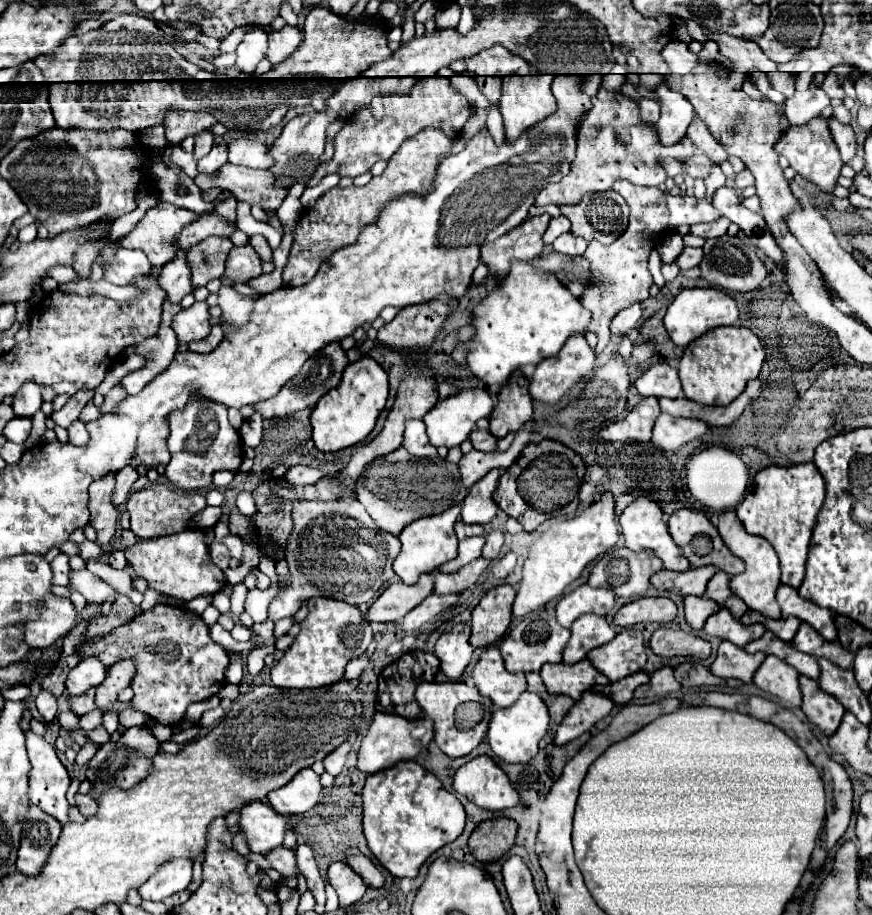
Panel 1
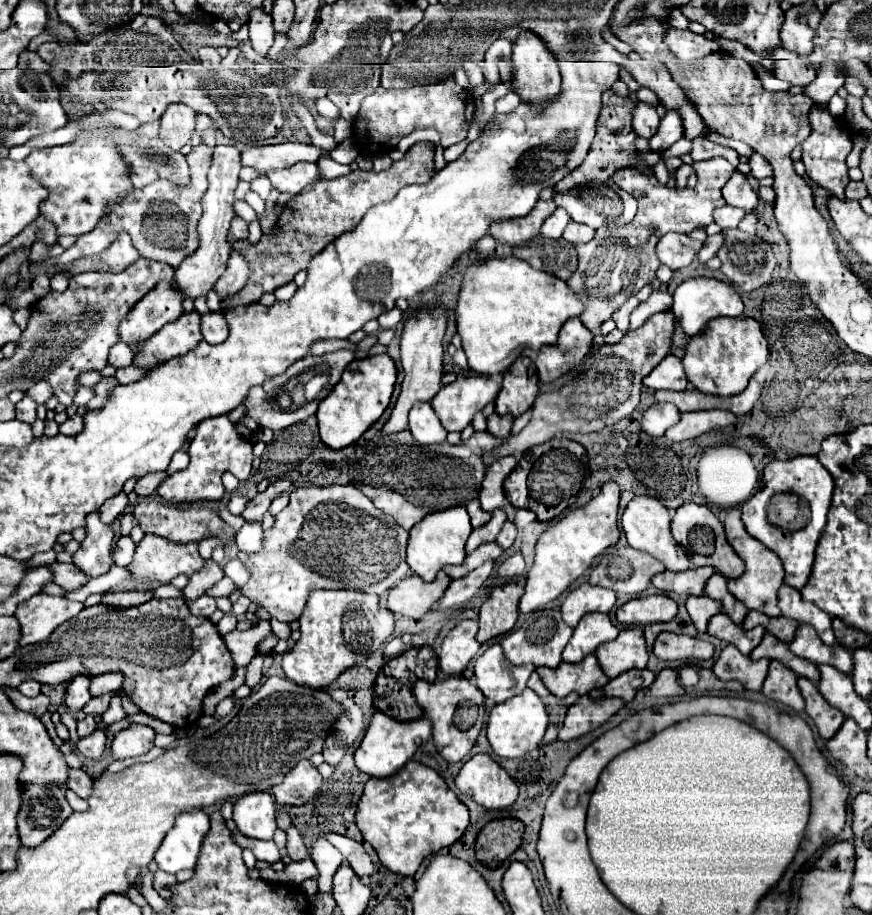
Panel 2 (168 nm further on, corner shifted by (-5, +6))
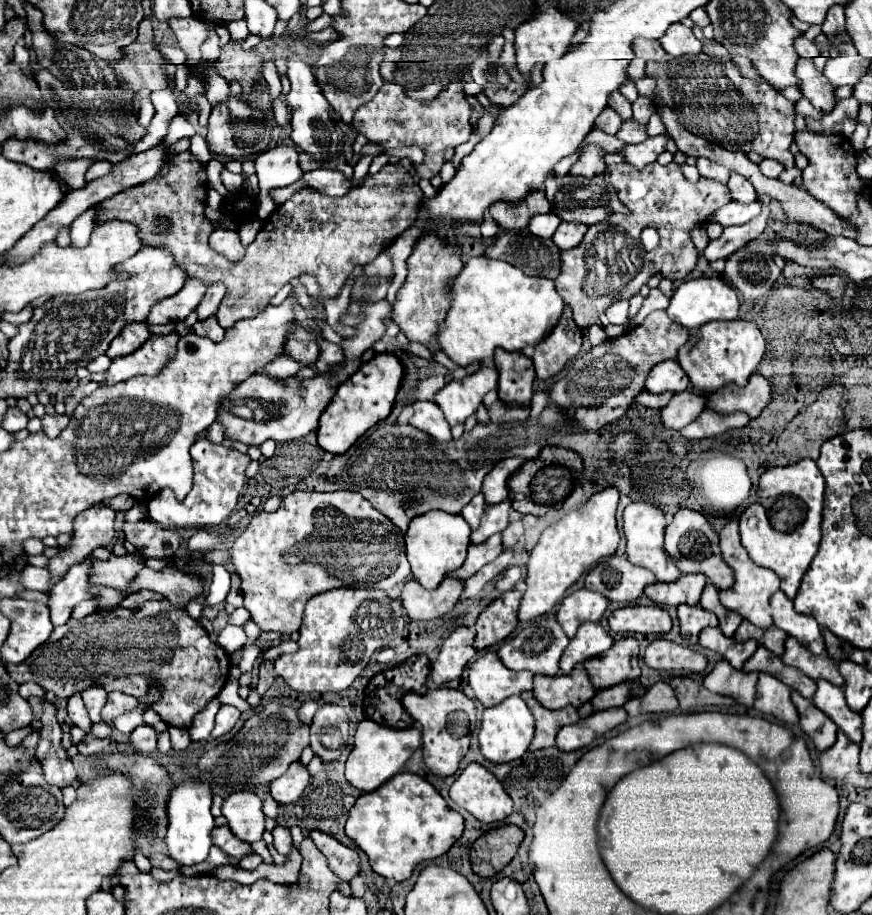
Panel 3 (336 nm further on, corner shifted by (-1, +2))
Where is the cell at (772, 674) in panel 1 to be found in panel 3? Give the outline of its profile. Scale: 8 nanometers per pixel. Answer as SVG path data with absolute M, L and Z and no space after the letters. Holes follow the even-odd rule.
M760 674L756 696L756 710L764 714L774 714L786 724L798 724L798 712L790 700L790 688L784 686L784 682L780 682L778 678L772 678L770 674Z

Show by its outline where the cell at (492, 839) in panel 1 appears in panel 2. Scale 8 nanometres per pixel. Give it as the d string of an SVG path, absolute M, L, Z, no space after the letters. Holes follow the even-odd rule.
M500 818L488 822L476 838L476 858L486 868L498 868L508 856L512 856L522 842L524 824L516 818Z

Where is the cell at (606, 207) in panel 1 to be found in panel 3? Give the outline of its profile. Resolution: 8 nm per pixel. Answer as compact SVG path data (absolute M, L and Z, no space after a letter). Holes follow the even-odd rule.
M564 176L562 180L556 178L548 178L544 182L544 190L546 190L546 198L552 204L552 212L556 216L560 216L564 222L578 222L578 224L598 224L604 222L610 214L628 214L628 208L620 202L616 190L604 180L604 178L594 178L594 180L586 180L586 178L570 178Z

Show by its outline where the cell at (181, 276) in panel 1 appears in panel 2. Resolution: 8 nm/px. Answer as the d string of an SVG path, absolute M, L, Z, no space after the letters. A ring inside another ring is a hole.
M160 282L156 290L144 296L124 322L120 322L120 340L134 344L156 334L164 324L174 322L182 314L182 296L172 282Z

